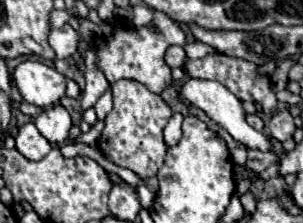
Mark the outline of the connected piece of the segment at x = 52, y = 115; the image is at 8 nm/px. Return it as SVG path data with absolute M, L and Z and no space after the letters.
M56 105L56 107L44 109L38 115L38 119L34 119L34 125L48 139L48 143L62 145L68 139L72 121L70 121L70 113L62 105Z

